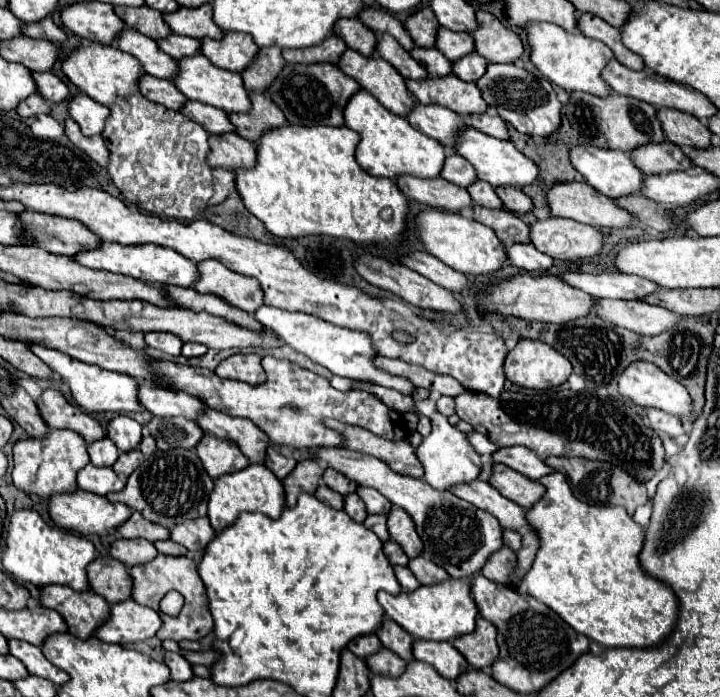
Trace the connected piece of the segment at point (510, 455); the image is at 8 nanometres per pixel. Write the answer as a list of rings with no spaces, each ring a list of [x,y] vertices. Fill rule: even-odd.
[[[501,447],[491,455],[493,463],[505,463],[511,469],[519,471],[521,475],[529,477],[529,479],[541,479],[545,473],[553,473],[553,469],[549,469],[533,451],[525,449],[525,447]]]

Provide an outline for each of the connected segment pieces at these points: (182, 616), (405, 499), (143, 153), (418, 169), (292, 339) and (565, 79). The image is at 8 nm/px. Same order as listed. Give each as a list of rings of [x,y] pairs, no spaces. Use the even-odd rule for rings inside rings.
[[[157,555],[149,565],[133,567],[129,573],[133,575],[133,595],[131,595],[133,601],[137,601],[139,605],[155,609],[161,615],[161,619],[163,619],[161,633],[157,633],[157,637],[161,641],[163,639],[199,641],[199,639],[203,639],[213,629],[213,617],[211,617],[211,611],[209,611],[205,585],[201,581],[199,573],[197,573],[197,563],[191,557]],[[171,589],[177,589],[185,597],[185,607],[181,609],[181,613],[177,617],[169,617],[169,615],[159,611],[159,601],[163,599],[165,591],[171,591]]]
[[[317,447],[317,449],[313,449],[313,455],[325,467],[339,471],[341,475],[355,481],[357,485],[377,489],[393,505],[405,509],[411,515],[411,519],[415,521],[417,533],[421,535],[421,539],[425,543],[423,553],[437,565],[445,567],[445,571],[455,579],[461,575],[479,573],[481,567],[487,563],[487,559],[505,545],[503,543],[503,527],[491,513],[475,509],[473,505],[461,501],[459,497],[455,497],[449,491],[437,491],[421,479],[399,475],[399,473],[391,471],[379,459],[369,457],[365,453],[351,451],[347,447]]]
[[[141,93],[125,97],[111,107],[109,125],[105,125],[105,145],[109,149],[109,175],[115,187],[137,207],[147,213],[165,219],[193,219],[203,213],[213,197],[213,169],[207,163],[209,155],[209,133],[195,121],[183,117],[179,121],[179,111],[167,109],[165,105],[153,103]]]
[[[361,89],[349,99],[349,105],[345,107],[345,125],[361,135],[355,159],[369,175],[387,177],[393,181],[401,175],[413,175],[421,179],[435,179],[441,175],[445,163],[445,147],[439,141],[427,137],[425,133],[413,129],[409,121],[405,121],[405,117],[387,111],[365,89]]]
[[[261,305],[255,311],[255,319],[259,323],[263,323],[265,327],[273,329],[295,351],[307,355],[315,363],[321,363],[323,367],[327,367],[335,375],[349,377],[349,379],[359,379],[359,381],[373,381],[373,383],[383,385],[383,387],[397,389],[397,391],[401,391],[405,395],[411,395],[411,391],[413,391],[413,385],[409,381],[405,381],[403,377],[393,377],[393,375],[377,369],[371,363],[371,359],[377,355],[377,351],[371,347],[369,337],[365,333],[337,327],[337,325],[327,323],[327,321],[323,321],[323,319],[319,319],[315,315],[309,315],[309,313],[295,313],[295,311],[269,307],[269,305]]]
[[[533,23],[525,29],[531,45],[531,61],[553,85],[565,91],[585,91],[597,97],[609,97],[613,93],[601,77],[601,71],[615,59],[613,51],[605,43],[593,41],[579,31],[565,31],[553,23]]]

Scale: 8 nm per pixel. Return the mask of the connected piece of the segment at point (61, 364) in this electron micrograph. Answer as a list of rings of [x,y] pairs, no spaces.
[[[31,345],[31,351],[43,359],[55,373],[59,373],[63,377],[63,381],[67,381],[73,399],[77,401],[77,405],[81,405],[85,411],[89,413],[105,413],[105,411],[117,411],[117,413],[145,413],[147,409],[141,405],[139,401],[139,385],[133,377],[125,375],[125,373],[113,373],[113,371],[105,371],[97,365],[89,365],[83,361],[77,361],[61,351],[55,349],[47,349],[41,345]]]

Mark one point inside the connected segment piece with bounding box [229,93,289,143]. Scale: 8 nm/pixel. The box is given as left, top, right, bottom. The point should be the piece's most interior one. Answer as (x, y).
(264, 116)

